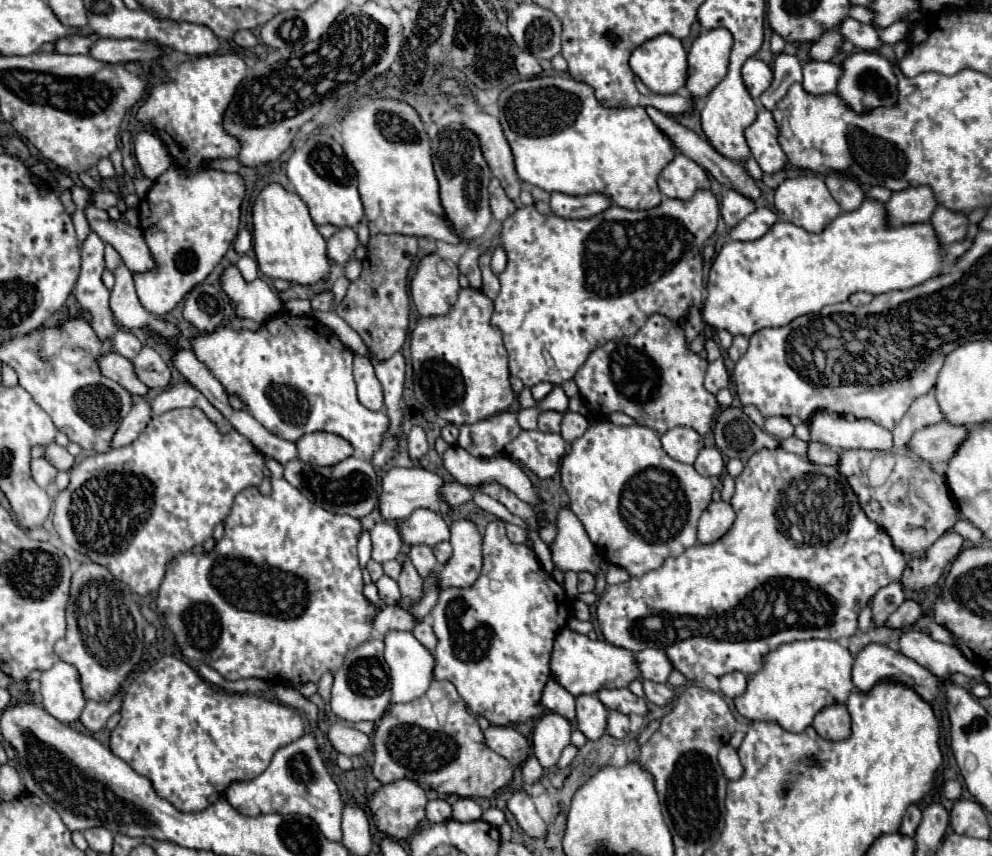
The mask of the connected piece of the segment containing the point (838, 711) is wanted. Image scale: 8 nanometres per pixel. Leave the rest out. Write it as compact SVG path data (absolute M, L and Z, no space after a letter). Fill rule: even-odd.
M845 704L825 706L813 720L815 732L825 740L845 740L851 736L851 718Z

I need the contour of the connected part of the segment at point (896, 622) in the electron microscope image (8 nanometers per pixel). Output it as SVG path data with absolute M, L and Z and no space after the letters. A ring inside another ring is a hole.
M905 600L897 610L895 614L891 614L887 620L885 620L885 626L891 628L891 630L905 630L909 628L911 624L917 622L917 618L921 616L921 604L919 602L913 602L913 600Z

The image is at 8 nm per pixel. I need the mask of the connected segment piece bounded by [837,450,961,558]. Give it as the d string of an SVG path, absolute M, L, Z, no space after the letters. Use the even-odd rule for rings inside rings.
M843 450L839 454L839 472L845 476L849 486L859 498L859 504L869 520L873 520L877 526L881 526L895 550L905 554L907 558L923 558L929 546L937 542L945 532L949 532L955 522L961 518L957 504L949 496L949 488L945 484L945 478L937 474L931 464L925 460L919 460L913 454L905 452L881 452L881 450ZM875 456L893 456L895 466L883 486L873 488L867 470Z

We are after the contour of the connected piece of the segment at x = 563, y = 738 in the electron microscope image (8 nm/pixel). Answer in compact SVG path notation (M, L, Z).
M547 712L535 726L533 732L533 754L539 764L549 770L559 760L565 746L571 742L571 724L555 712Z

